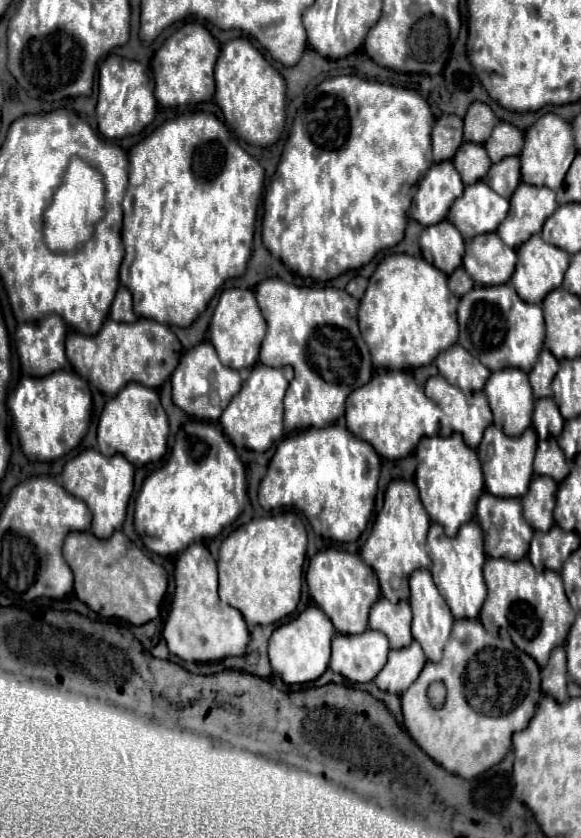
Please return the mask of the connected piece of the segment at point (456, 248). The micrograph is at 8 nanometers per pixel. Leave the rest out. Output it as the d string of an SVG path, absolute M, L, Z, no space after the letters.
M449 221L427 227L419 237L419 247L423 259L427 259L431 265L447 275L461 267L461 257L465 251L463 237Z

